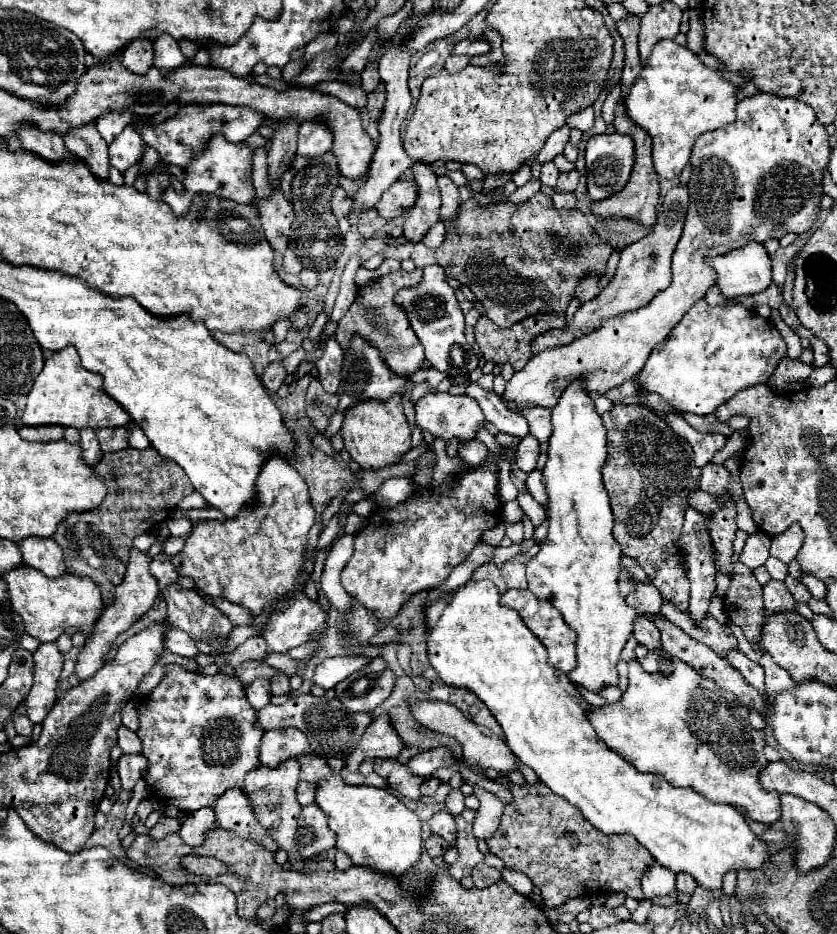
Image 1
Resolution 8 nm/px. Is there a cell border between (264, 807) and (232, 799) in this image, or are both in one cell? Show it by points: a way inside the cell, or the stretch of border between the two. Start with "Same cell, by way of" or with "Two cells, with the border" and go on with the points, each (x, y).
Two cells, with the border (242, 787), (252, 802), (260, 825), (270, 832), (270, 835), (280, 846), (281, 852)

